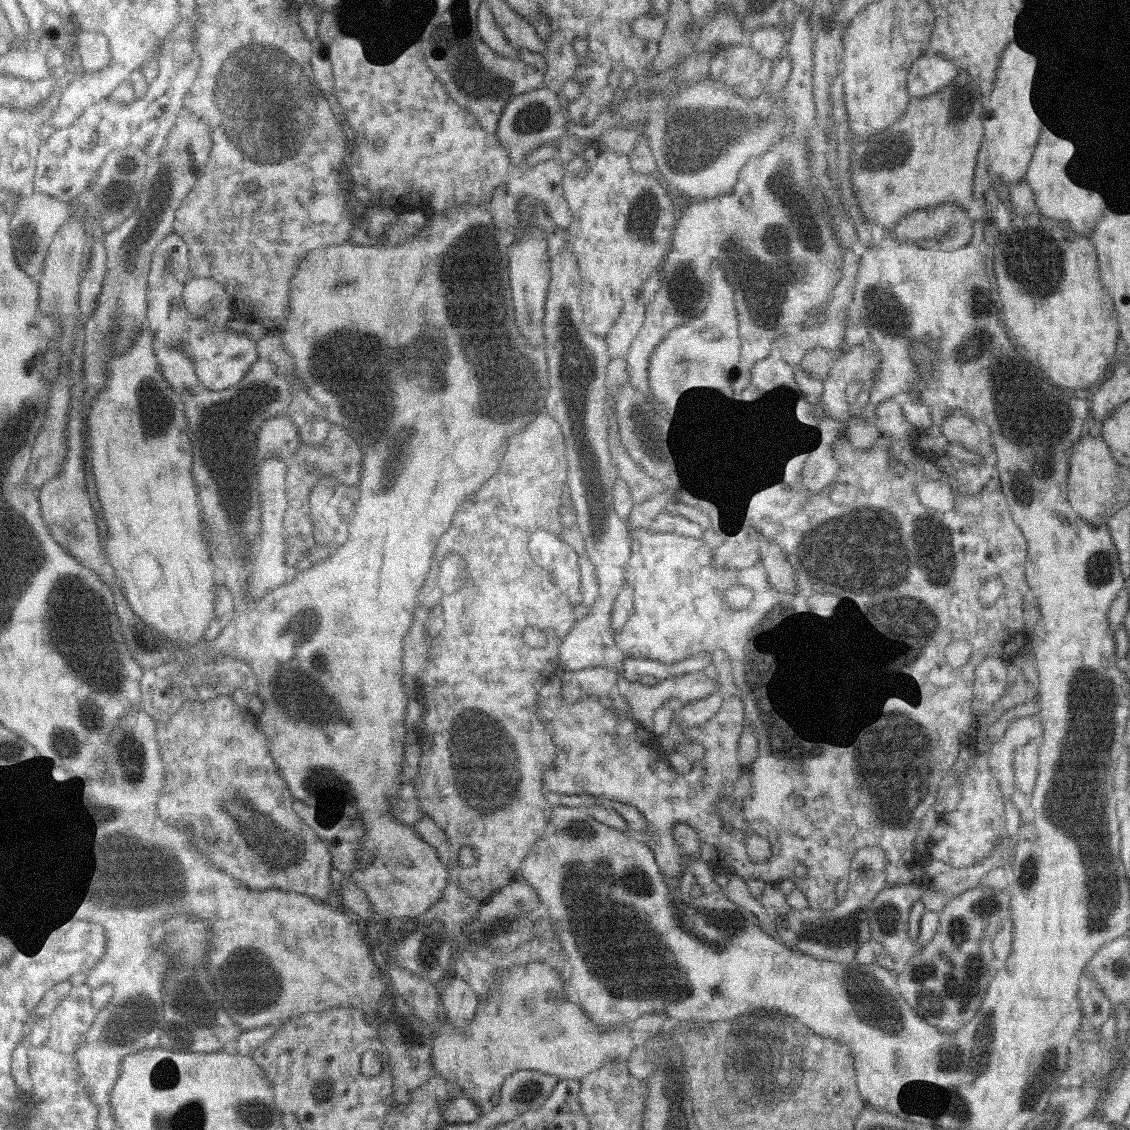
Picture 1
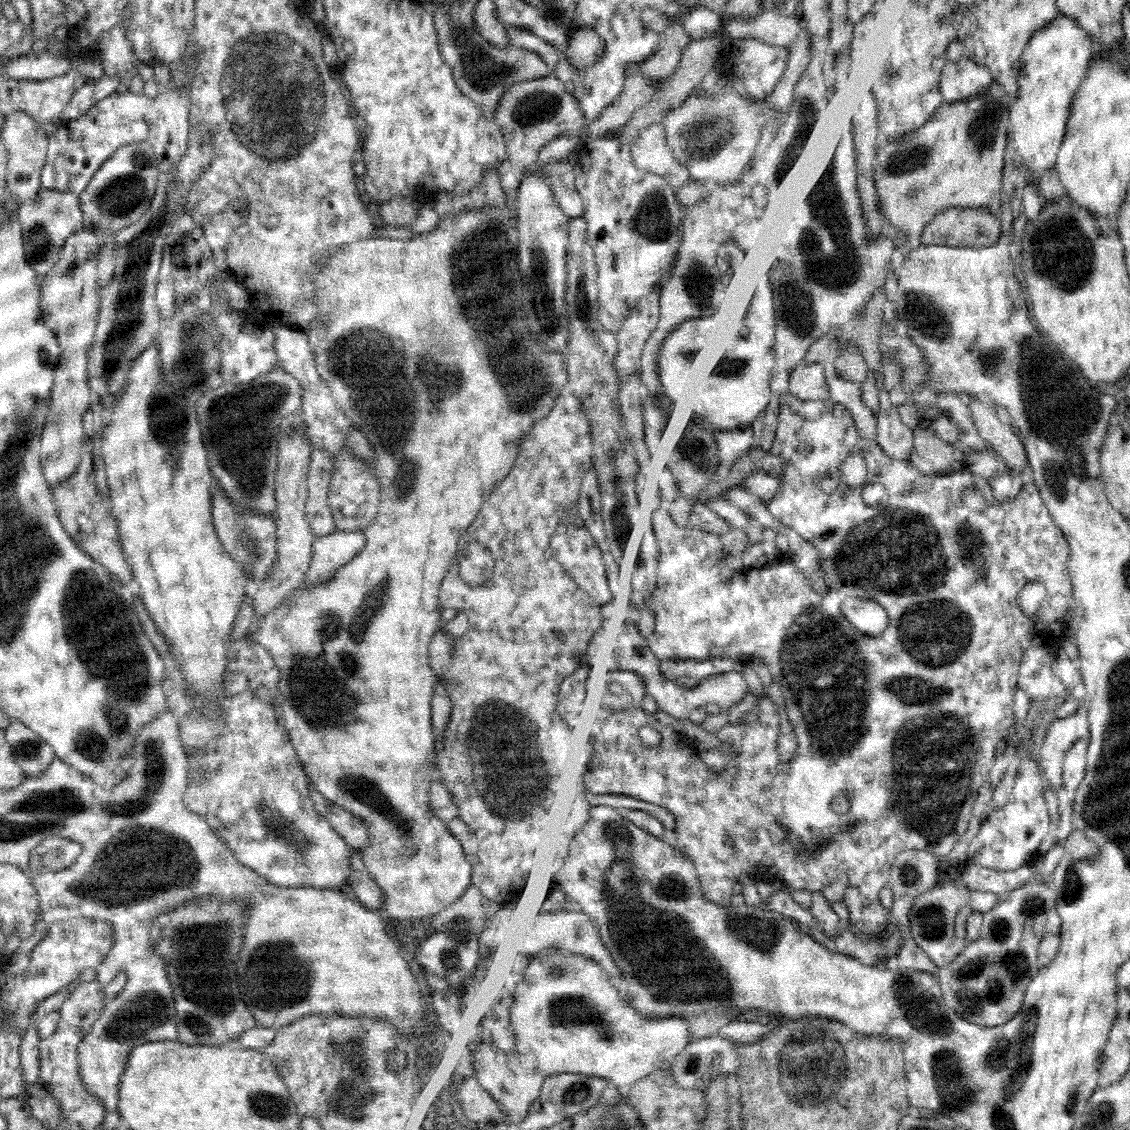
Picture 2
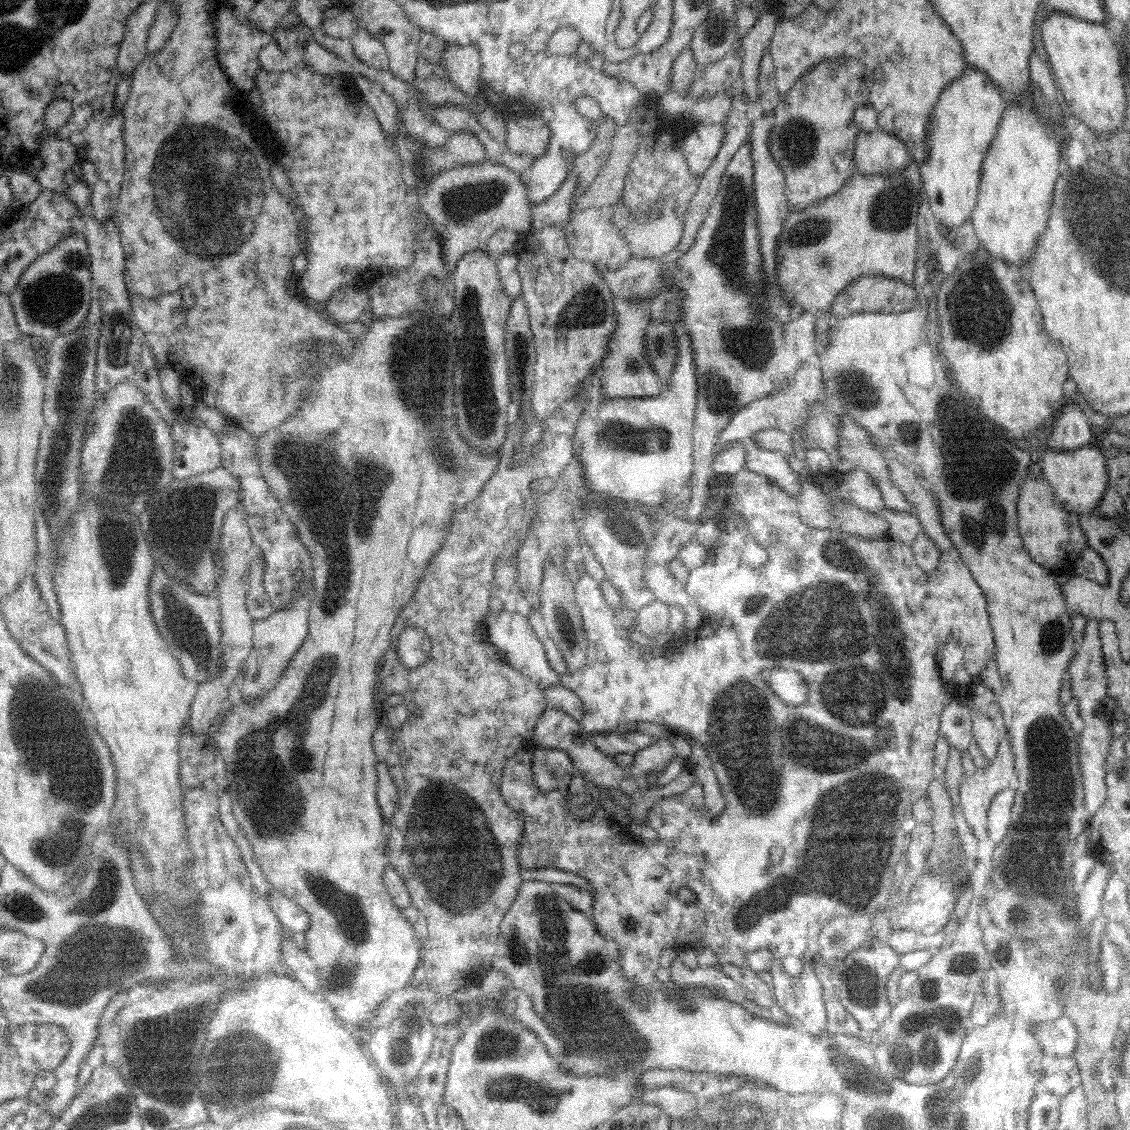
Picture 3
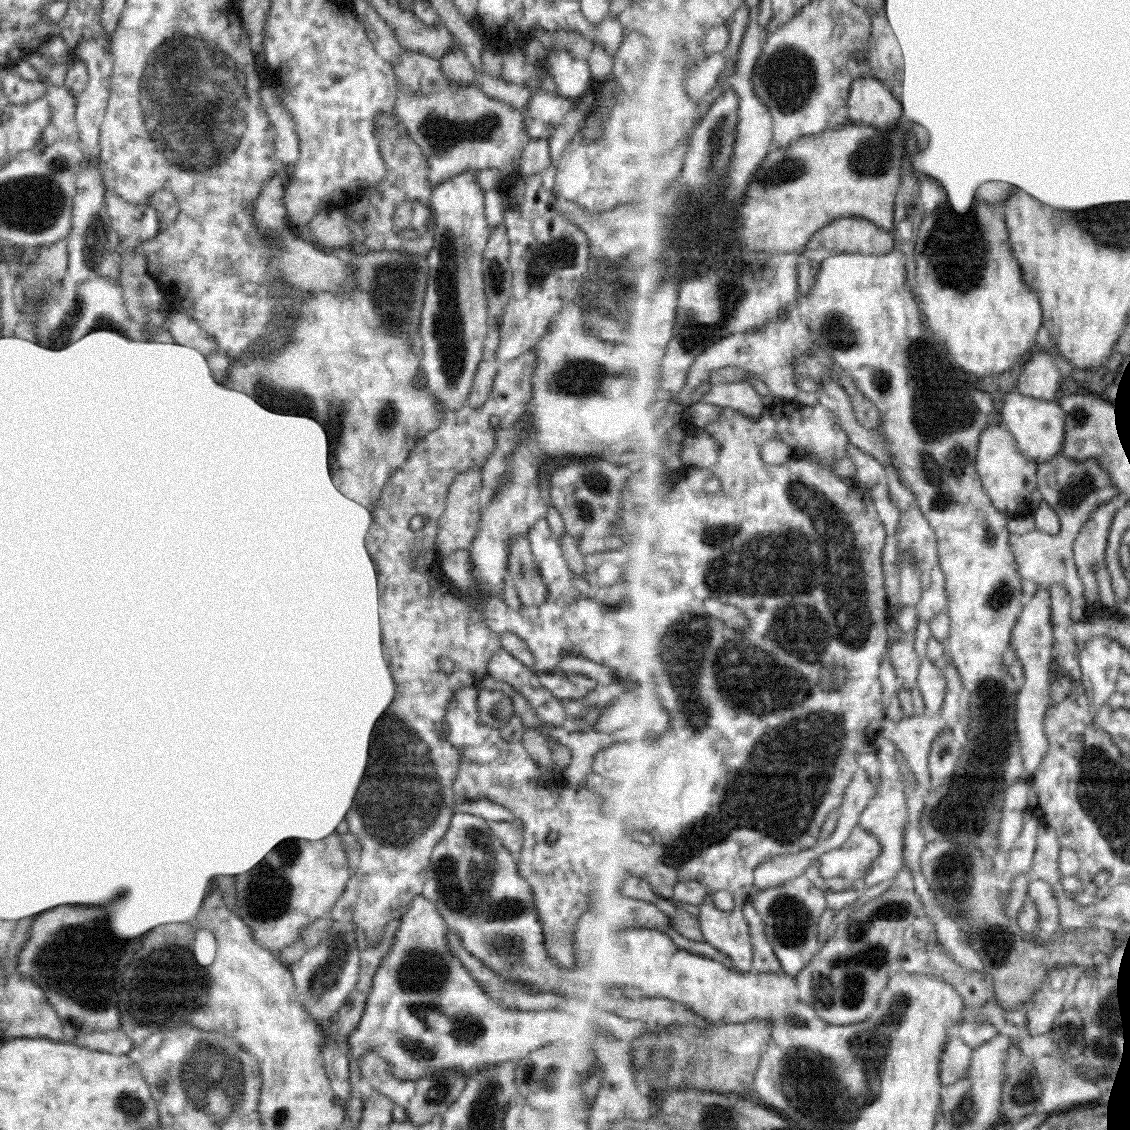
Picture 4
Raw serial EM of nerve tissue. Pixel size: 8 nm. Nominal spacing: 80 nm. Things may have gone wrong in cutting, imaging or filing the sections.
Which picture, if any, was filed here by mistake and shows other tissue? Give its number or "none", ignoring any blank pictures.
none

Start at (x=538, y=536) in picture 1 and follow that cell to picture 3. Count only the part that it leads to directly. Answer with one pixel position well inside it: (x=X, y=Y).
(x=819, y=773)

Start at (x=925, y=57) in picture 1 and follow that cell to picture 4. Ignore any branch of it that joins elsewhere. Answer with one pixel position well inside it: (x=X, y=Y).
(x=871, y=104)

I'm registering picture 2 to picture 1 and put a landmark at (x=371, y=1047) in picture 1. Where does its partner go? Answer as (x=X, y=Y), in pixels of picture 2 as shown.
(x=396, y=1042)

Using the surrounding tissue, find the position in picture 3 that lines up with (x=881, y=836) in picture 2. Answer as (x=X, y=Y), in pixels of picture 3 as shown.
(x=808, y=899)

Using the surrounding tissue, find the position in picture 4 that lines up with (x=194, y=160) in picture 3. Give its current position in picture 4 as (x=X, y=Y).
(x=185, y=71)

